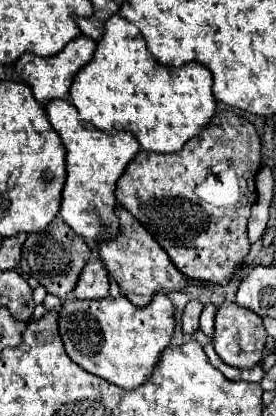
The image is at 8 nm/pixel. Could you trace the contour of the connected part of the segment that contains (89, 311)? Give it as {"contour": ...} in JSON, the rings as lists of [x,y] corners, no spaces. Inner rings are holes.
{"contour":[[[156,294],[146,308],[138,308],[126,296],[104,300],[70,300],[60,312],[60,334],[66,354],[86,372],[96,374],[124,390],[144,384],[162,350],[174,334],[174,308],[166,294]]]}

